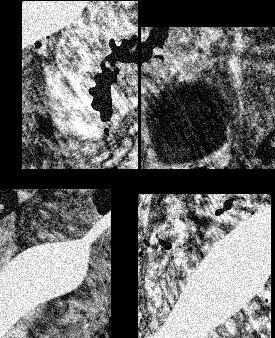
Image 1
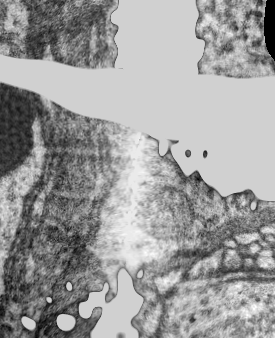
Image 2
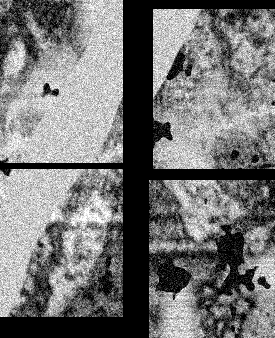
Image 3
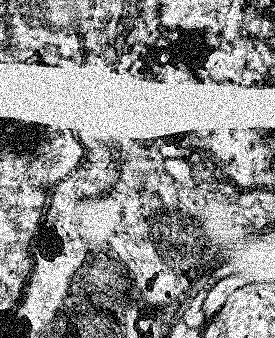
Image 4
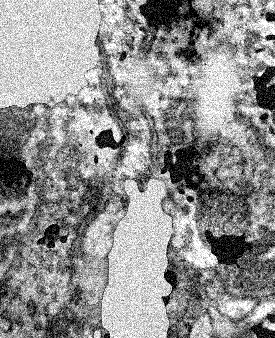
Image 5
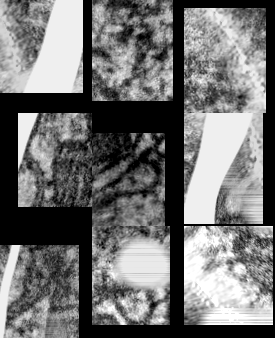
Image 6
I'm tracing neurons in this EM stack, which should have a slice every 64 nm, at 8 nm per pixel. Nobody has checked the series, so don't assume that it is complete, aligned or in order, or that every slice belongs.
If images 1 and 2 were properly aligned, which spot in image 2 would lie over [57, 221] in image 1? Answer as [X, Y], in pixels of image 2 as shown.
[34, 246]

